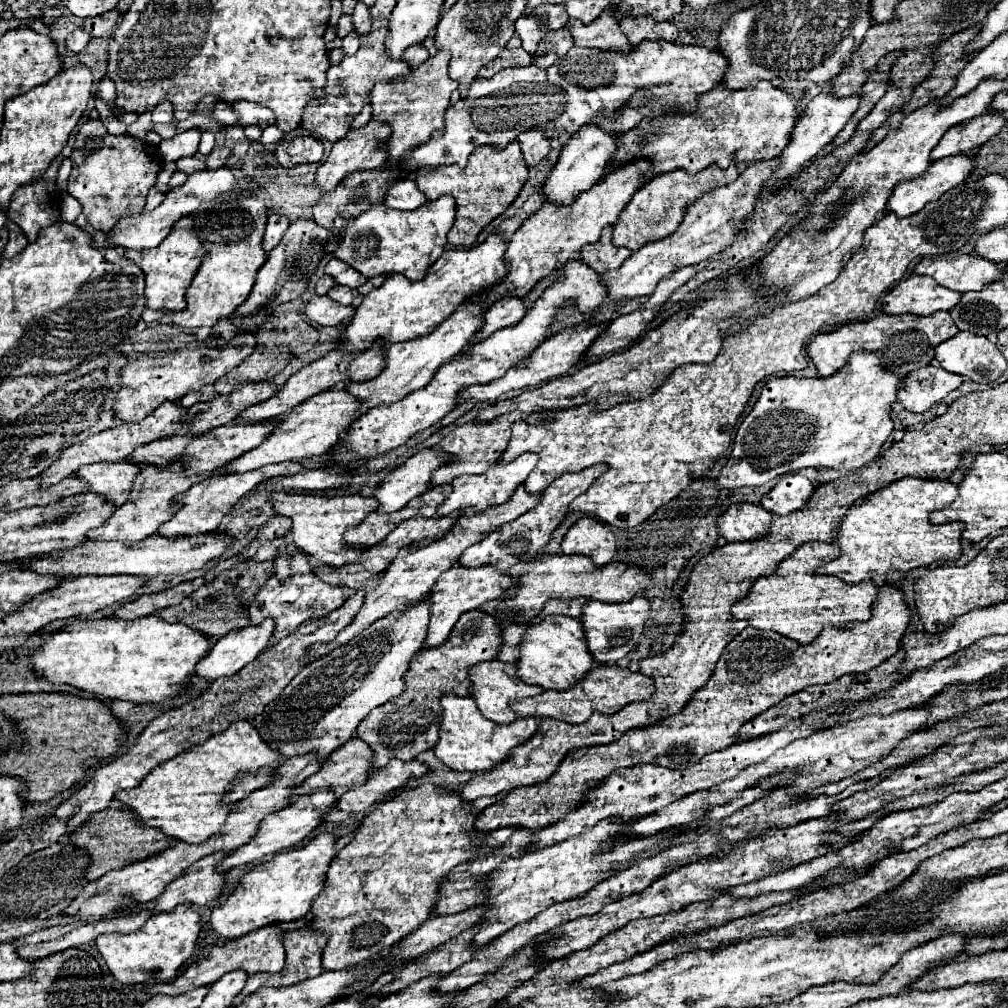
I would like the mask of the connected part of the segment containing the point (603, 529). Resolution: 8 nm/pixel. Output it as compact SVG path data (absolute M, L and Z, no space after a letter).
M584 516L564 536L562 554L588 556L596 560L598 566L606 566L616 554L616 538L604 522Z

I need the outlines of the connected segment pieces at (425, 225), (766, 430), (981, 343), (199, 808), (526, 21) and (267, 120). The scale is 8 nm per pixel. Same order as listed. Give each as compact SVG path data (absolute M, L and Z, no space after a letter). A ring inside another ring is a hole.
M442 196L434 202L426 202L412 212L394 210L384 204L372 206L372 210L366 210L356 220L348 222L346 234L334 256L350 264L366 278L398 272L408 280L420 280L426 276L428 268L442 256L446 234L454 224L454 214L456 206L452 196Z
M856 352L848 358L848 362L844 364L844 370L838 370L836 374L828 376L828 378L794 378L794 376L784 376L784 378L772 378L768 380L768 384L764 386L754 410L742 420L738 432L736 432L736 438L734 438L734 454L730 456L730 460L726 462L720 478L716 480L716 486L718 488L740 488L740 486L760 486L760 484L766 484L768 480L774 480L776 476L782 476L782 474L788 474L788 472L794 472L794 470L800 470L800 468L810 468L810 466L816 466L816 468L834 468L838 472L844 472L844 474L852 474L860 468L864 468L868 462L874 460L874 456L878 454L880 446L888 440L888 436L892 434L894 430L894 424L892 424L892 418L890 418L890 408L892 404L896 402L896 390L900 390L900 382L904 378L902 376L896 376L892 372L886 372L880 358L872 352Z
M958 332L952 340L936 346L938 364L960 376L968 376L978 384L996 382L1006 370L1006 358L986 338L972 332Z
M236 720L224 732L210 736L204 744L160 764L138 788L116 792L116 800L128 810L134 810L146 826L158 828L170 838L198 844L222 828L230 806L222 806L220 798L226 794L236 774L256 772L272 762L282 762L280 754L260 740L250 722Z
M544 4L532 10L532 14L520 16L516 20L516 34L522 40L522 48L530 54L538 54L538 46L548 32L564 28L568 22L568 14L564 4Z
M254 106L254 108L250 108L250 116L246 116L246 118L240 118L240 122L238 122L240 126L250 126L250 124L260 124L262 128L268 124L276 124L276 116L272 114L272 110L270 108L264 108L264 106Z

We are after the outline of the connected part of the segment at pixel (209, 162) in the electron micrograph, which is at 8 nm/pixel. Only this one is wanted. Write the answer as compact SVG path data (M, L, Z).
M214 148L214 150L208 154L208 158L206 158L206 166L208 166L210 170L216 170L216 168L220 168L220 166L226 164L228 156L230 156L230 152L228 152L226 148Z

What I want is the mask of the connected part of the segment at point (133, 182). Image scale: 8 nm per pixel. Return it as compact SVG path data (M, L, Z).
M90 120L78 130L70 160L72 172L68 180L68 194L80 202L88 222L96 230L106 232L112 230L120 216L144 210L148 188L156 182L162 168L162 156L156 146L126 134L110 136L100 120Z

